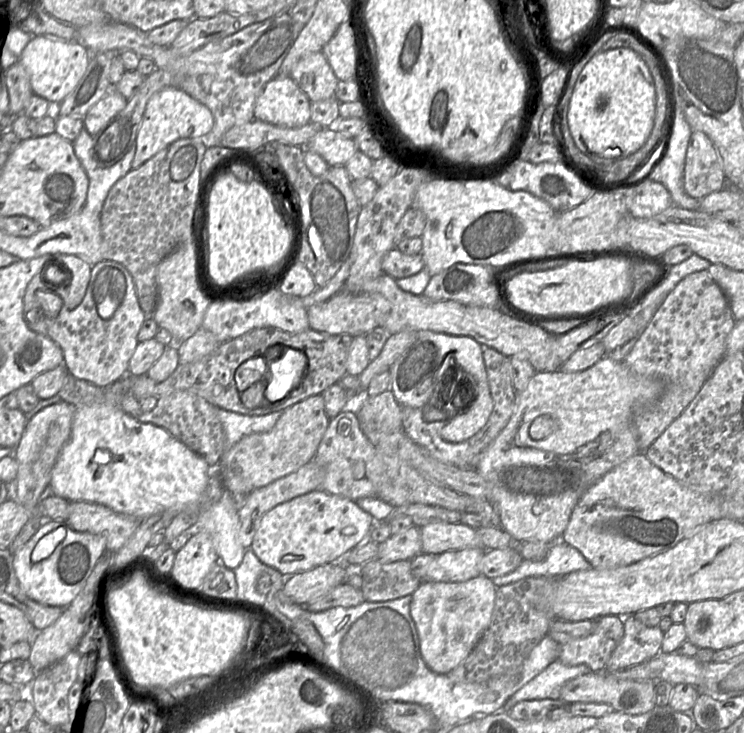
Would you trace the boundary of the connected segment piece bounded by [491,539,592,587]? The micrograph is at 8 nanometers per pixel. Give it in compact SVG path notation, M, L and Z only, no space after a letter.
M559 539L549 550L547 556L539 561L523 560L512 572L491 579L496 587L528 577L558 578L571 572L588 570L592 566L576 548Z

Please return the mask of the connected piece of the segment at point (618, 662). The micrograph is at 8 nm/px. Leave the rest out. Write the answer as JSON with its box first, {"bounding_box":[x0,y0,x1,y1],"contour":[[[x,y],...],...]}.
{"bounding_box":[606,615,664,672],"contour":[[[634,615],[623,618],[624,636],[606,664],[607,672],[647,662],[661,652],[664,632],[659,626],[646,626]]]}

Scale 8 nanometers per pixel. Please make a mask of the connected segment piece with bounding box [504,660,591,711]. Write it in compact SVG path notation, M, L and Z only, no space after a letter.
M556 660L511 696L505 703L504 710L508 711L516 703L525 700L560 699L561 687L567 681L589 671L591 670L585 664L568 666Z

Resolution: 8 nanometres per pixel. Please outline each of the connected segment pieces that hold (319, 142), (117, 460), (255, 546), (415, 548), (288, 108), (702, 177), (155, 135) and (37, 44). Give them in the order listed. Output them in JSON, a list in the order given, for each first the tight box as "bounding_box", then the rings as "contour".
[{"bounding_box":[305,127,358,166],"contour":[[[333,127],[321,129],[314,137],[312,137],[305,147],[322,156],[329,166],[345,165],[349,159],[358,151],[357,145],[353,137],[343,135]]]},{"bounding_box":[48,374,246,569],"contour":[[[127,374],[104,388],[109,402],[75,407],[70,437],[51,470],[48,492],[69,502],[86,501],[101,504],[117,513],[140,520],[164,511],[176,514],[197,512],[194,532],[207,532],[213,540],[219,562],[228,569],[236,569],[241,564],[246,551],[239,539],[238,499],[224,488],[219,500],[205,503],[205,492],[213,468],[166,429],[152,423],[140,422],[114,404],[126,393],[130,393],[130,376]]]},{"bounding_box":[251,489,375,575],"contour":[[[317,489],[266,512],[255,532],[251,549],[263,564],[282,575],[294,575],[340,561],[344,554],[369,538],[375,522],[355,501]]]},{"bounding_box":[377,526,422,563],"contour":[[[412,526],[392,534],[379,544],[378,550],[377,560],[383,563],[412,560],[422,553],[420,528]]]},{"bounding_box":[254,75,311,127],"contour":[[[277,75],[260,91],[254,117],[281,127],[301,127],[311,122],[310,106],[310,99],[290,75]]]},{"bounding_box":[684,131,727,200],"contour":[[[692,131],[684,166],[686,193],[701,200],[727,186],[722,159],[710,138],[701,131]]]},{"bounding_box":[132,87,214,169],"contour":[[[166,87],[149,99],[136,137],[136,153],[132,169],[139,168],[147,160],[170,143],[183,138],[205,138],[214,126],[214,116],[209,108],[177,87]]]},{"bounding_box":[19,37,89,105],"contour":[[[36,37],[25,42],[19,65],[27,74],[32,91],[52,105],[60,104],[77,86],[89,64],[88,50],[77,41]]]}]

